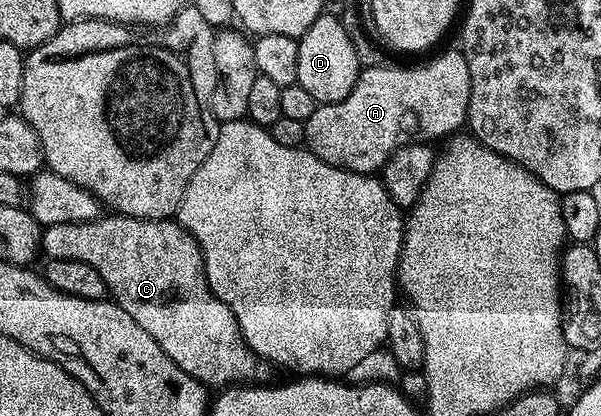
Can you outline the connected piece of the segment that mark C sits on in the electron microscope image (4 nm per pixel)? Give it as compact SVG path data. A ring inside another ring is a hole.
M100 214L90 221L66 221L43 229L40 247L48 260L81 260L86 266L94 266L102 274L107 295L115 304L175 362L186 374L202 385L223 390L229 386L244 386L260 372L262 361L244 343L236 319L218 297L208 289L204 277L204 256L196 239L184 229L184 225L172 218L140 220L136 216Z

